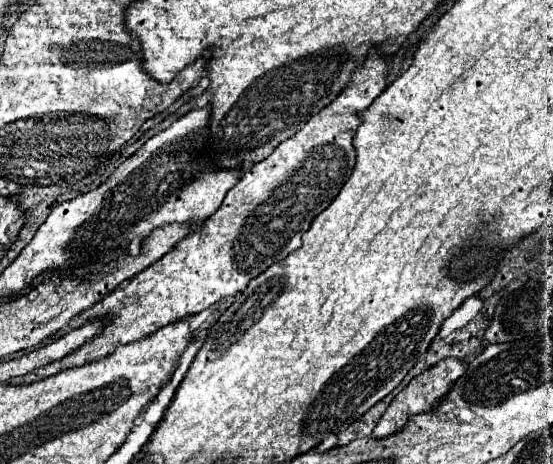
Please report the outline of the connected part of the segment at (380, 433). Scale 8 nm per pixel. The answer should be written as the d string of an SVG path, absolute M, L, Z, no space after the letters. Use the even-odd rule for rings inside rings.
M446 357L442 361L438 361L436 365L432 365L430 369L422 371L418 377L414 377L394 399L392 403L388 405L388 409L384 411L384 415L380 417L378 425L374 427L372 431L372 437L388 437L392 431L400 431L400 427L408 421L410 415L414 413L422 413L424 407L430 407L432 403L436 403L436 399L440 399L440 395L444 395L444 391L448 391L448 387L460 377L464 375L466 371L466 365L462 359L456 359L456 357Z

